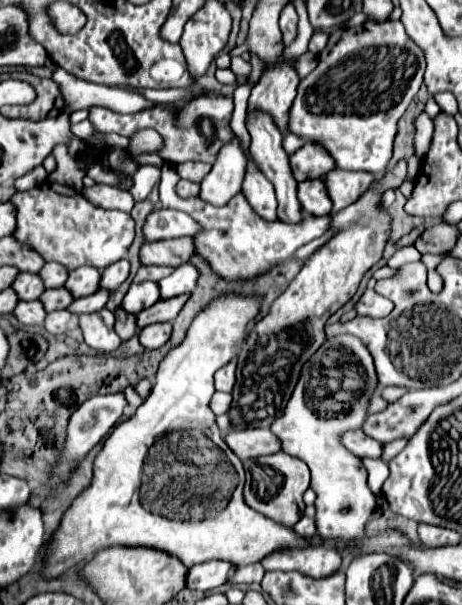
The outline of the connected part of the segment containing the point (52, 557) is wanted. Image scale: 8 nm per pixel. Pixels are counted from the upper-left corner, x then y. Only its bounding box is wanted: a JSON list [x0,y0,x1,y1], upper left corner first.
[42,295,324,579]

